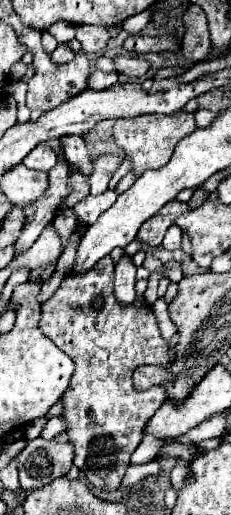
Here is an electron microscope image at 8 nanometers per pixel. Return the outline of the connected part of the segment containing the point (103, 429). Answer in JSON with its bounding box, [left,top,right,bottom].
[39,256,173,490]

